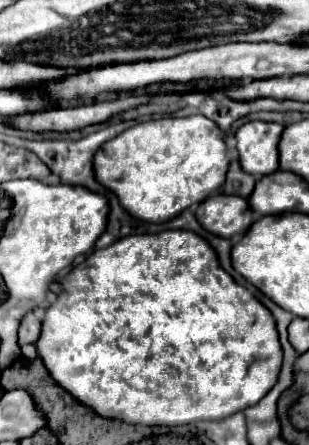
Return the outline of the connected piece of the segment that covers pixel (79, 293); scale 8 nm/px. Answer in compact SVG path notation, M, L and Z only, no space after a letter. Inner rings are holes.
M162 231L156 235L130 235L118 239L106 249L96 249L78 269L66 275L64 291L46 311L42 335L38 339L38 355L42 355L50 375L84 405L90 405L102 417L114 417L134 425L190 425L198 421L220 421L238 411L256 405L280 379L284 351L278 341L274 315L220 267L214 247L194 231Z

